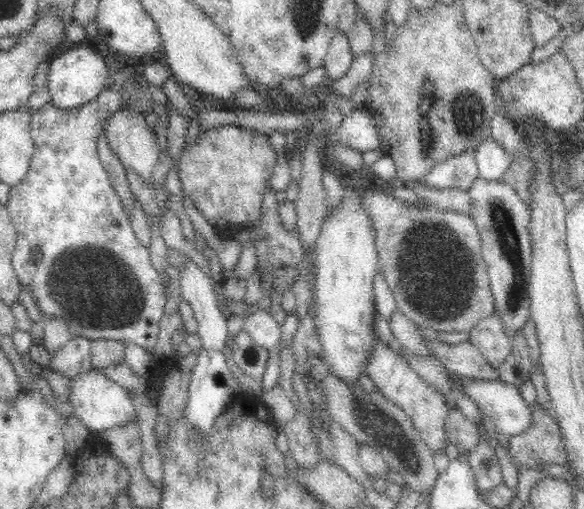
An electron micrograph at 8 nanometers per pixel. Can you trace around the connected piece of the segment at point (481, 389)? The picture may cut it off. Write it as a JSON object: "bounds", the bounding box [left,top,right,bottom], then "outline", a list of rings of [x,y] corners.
{"bounds":[445,372,531,440],"outline":[[[445,372],[447,377],[447,385],[449,385],[449,399],[456,394],[456,391],[461,391],[467,399],[477,406],[484,417],[489,420],[490,424],[499,432],[501,436],[505,436],[511,440],[514,436],[521,434],[529,424],[531,413],[529,412],[528,403],[522,398],[522,392],[515,387],[503,385],[498,380],[483,380],[483,379],[467,379],[454,378],[453,375]]]}

